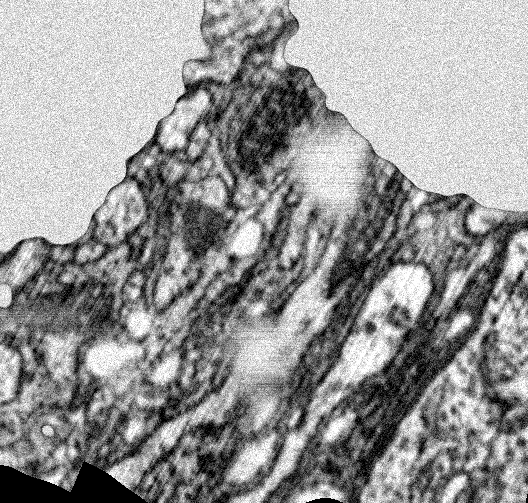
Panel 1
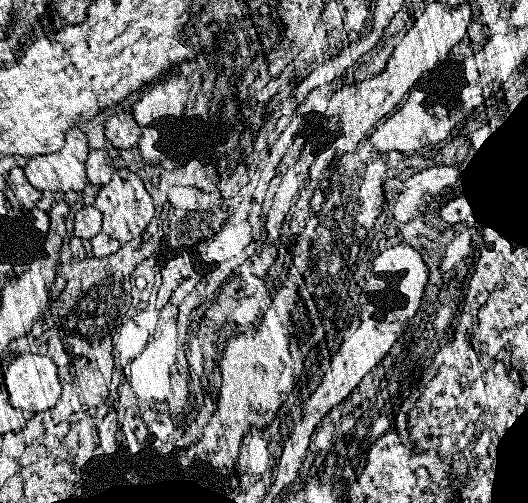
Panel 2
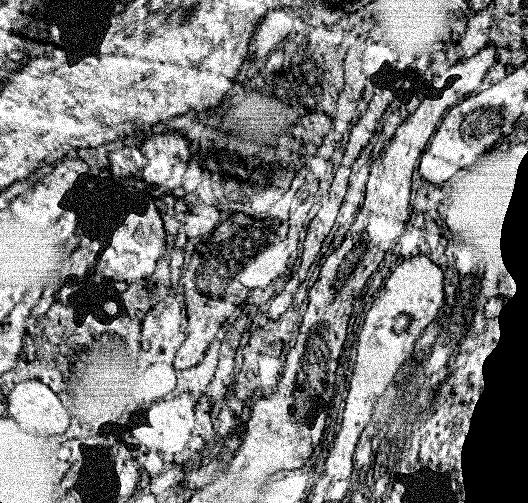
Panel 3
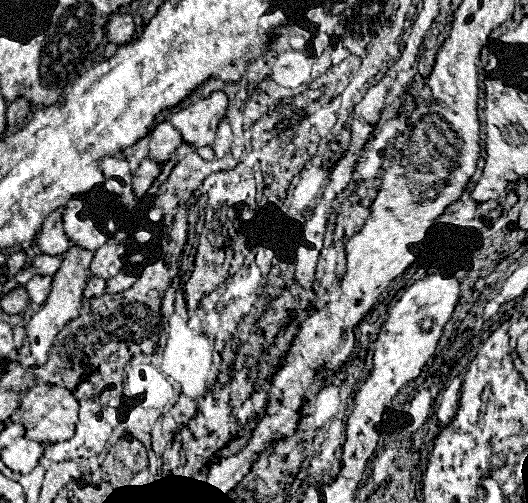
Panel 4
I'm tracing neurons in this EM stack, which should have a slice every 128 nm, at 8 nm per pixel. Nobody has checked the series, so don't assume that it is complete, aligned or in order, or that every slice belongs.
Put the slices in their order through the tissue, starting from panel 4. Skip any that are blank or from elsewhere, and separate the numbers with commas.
4, 1, 2, 3

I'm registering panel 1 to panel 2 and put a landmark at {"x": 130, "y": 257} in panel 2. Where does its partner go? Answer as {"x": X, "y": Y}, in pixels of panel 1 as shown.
{"x": 126, "y": 277}

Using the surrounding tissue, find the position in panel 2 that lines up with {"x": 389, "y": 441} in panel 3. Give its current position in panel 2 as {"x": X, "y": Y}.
{"x": 374, "y": 421}

